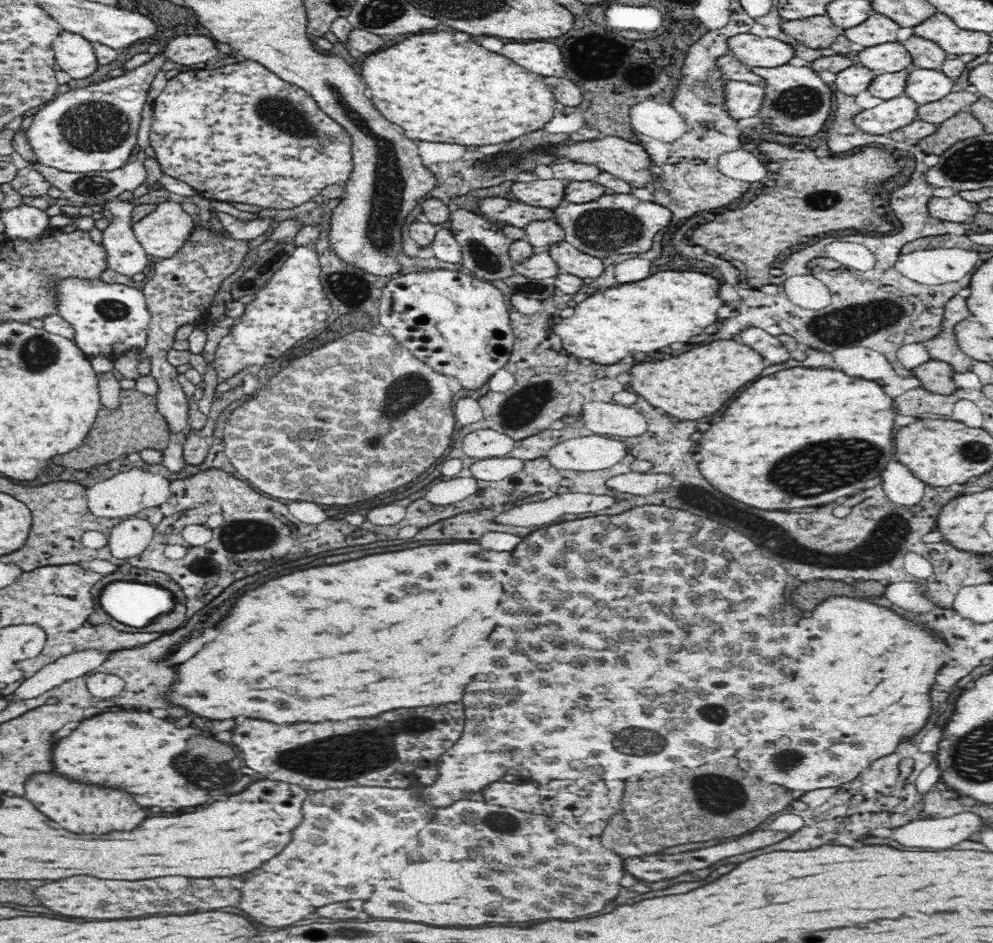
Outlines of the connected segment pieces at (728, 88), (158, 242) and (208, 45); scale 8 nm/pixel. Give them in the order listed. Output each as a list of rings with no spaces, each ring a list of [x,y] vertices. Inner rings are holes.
[[[727,80],[721,95],[723,108],[738,121],[757,116],[759,107],[762,106],[764,89],[754,83]]]
[[[171,199],[156,205],[156,208],[144,218],[138,219],[132,226],[135,237],[145,248],[150,256],[158,258],[170,258],[176,254],[182,245],[185,244],[188,235],[191,233],[191,226],[194,224],[193,215],[186,213],[182,206]]]
[[[199,33],[172,38],[166,46],[165,54],[168,60],[191,68],[222,56],[214,39]]]

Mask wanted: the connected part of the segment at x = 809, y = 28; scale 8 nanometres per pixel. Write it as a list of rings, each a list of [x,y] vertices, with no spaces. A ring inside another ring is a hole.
[[[827,14],[783,21],[781,29],[808,48],[830,48],[835,38],[844,31]]]

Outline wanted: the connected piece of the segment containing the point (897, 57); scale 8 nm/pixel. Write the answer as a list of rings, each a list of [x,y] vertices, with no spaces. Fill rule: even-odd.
[[[898,41],[858,48],[856,59],[877,73],[893,73],[912,68],[911,54]]]

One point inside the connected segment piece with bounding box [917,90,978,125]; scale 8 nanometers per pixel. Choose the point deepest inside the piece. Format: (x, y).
(938, 111)

